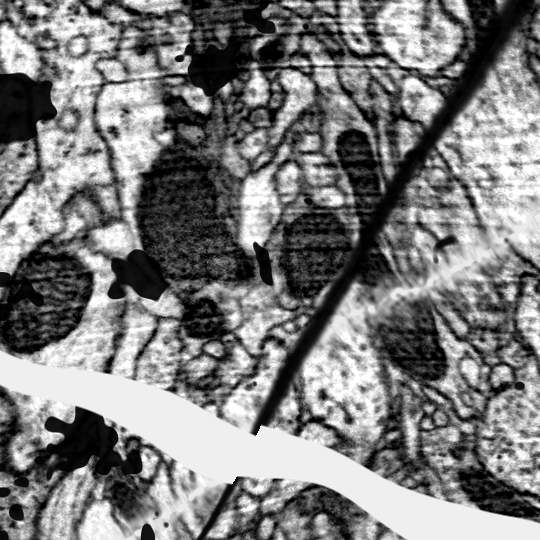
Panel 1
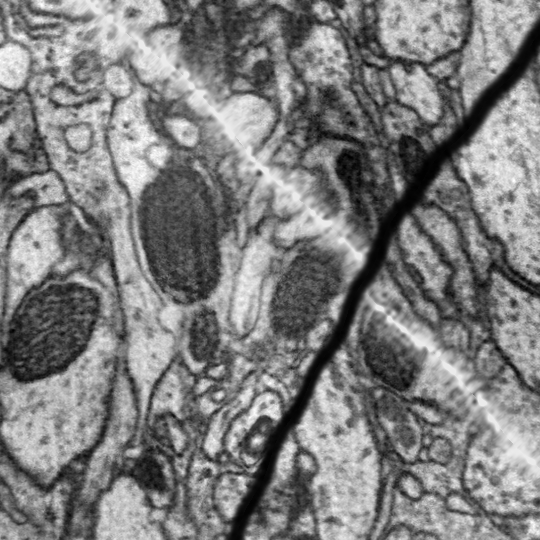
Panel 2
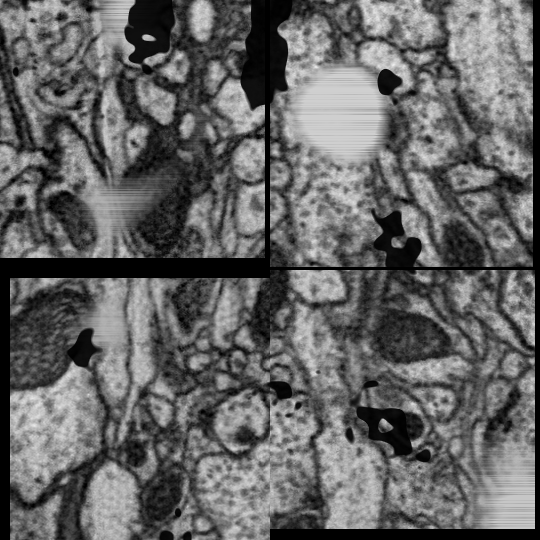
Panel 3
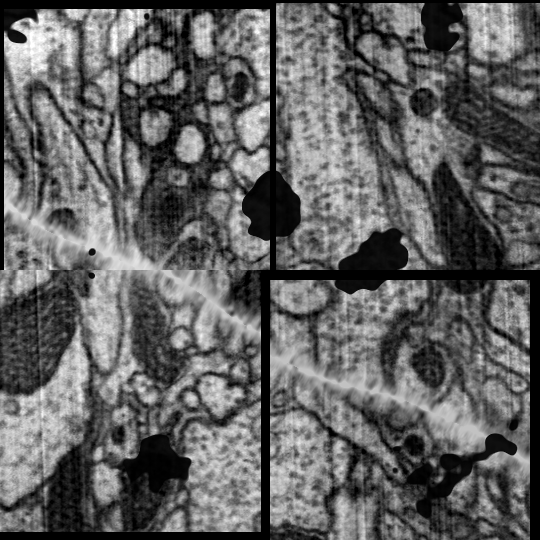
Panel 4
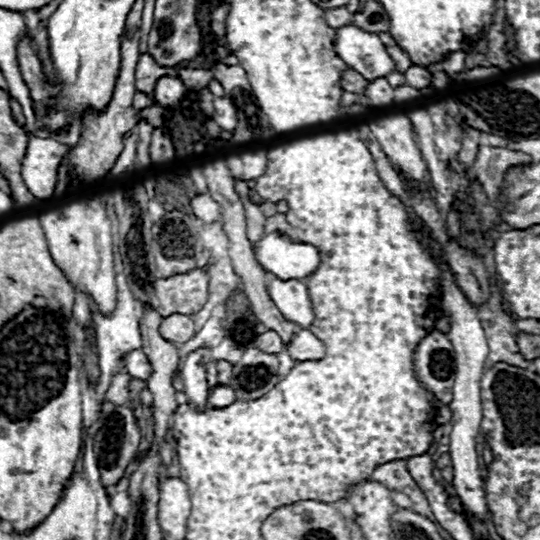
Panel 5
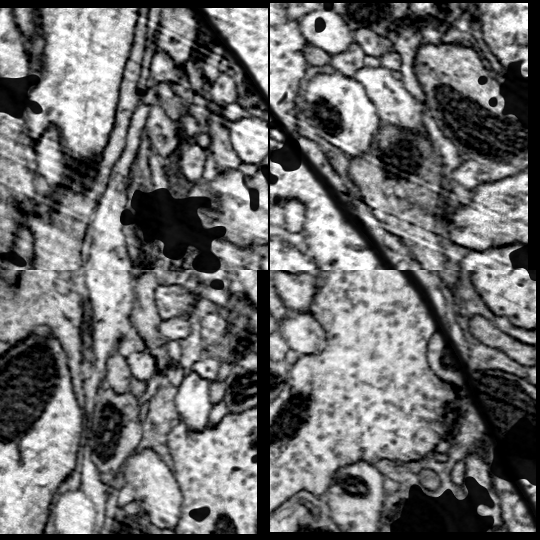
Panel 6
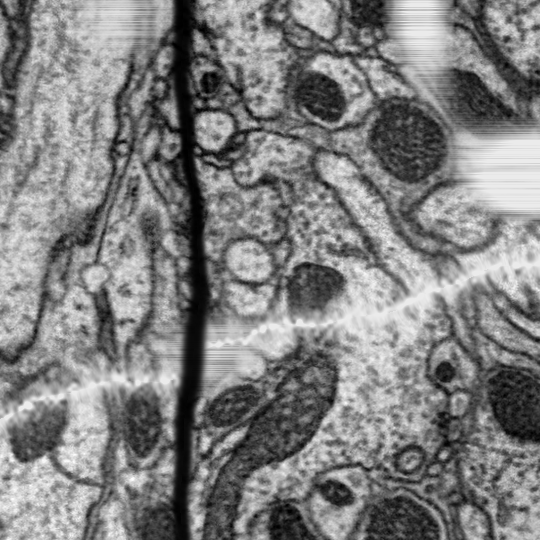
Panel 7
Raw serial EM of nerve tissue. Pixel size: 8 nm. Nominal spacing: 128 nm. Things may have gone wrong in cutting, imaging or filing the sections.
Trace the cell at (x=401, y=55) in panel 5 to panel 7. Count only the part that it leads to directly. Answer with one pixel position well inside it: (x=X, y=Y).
(x=364, y=36)

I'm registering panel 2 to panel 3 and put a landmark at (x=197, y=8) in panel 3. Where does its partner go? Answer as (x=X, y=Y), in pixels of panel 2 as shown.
(x=204, y=20)

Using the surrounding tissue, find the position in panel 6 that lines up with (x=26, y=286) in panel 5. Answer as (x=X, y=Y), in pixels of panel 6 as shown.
(x=23, y=295)

